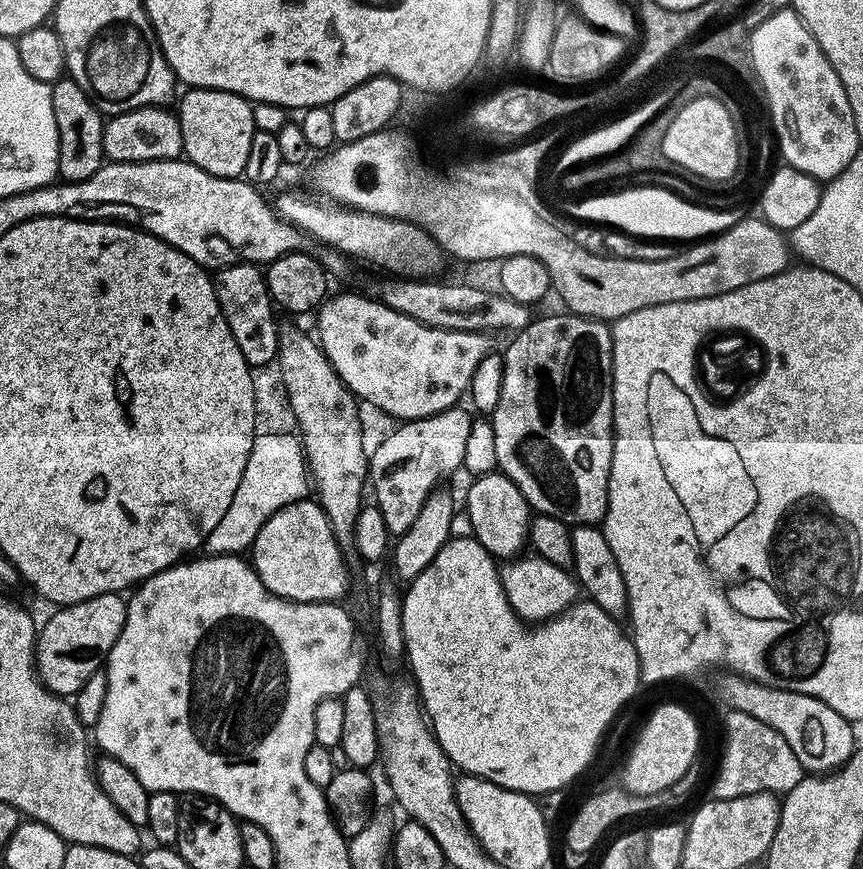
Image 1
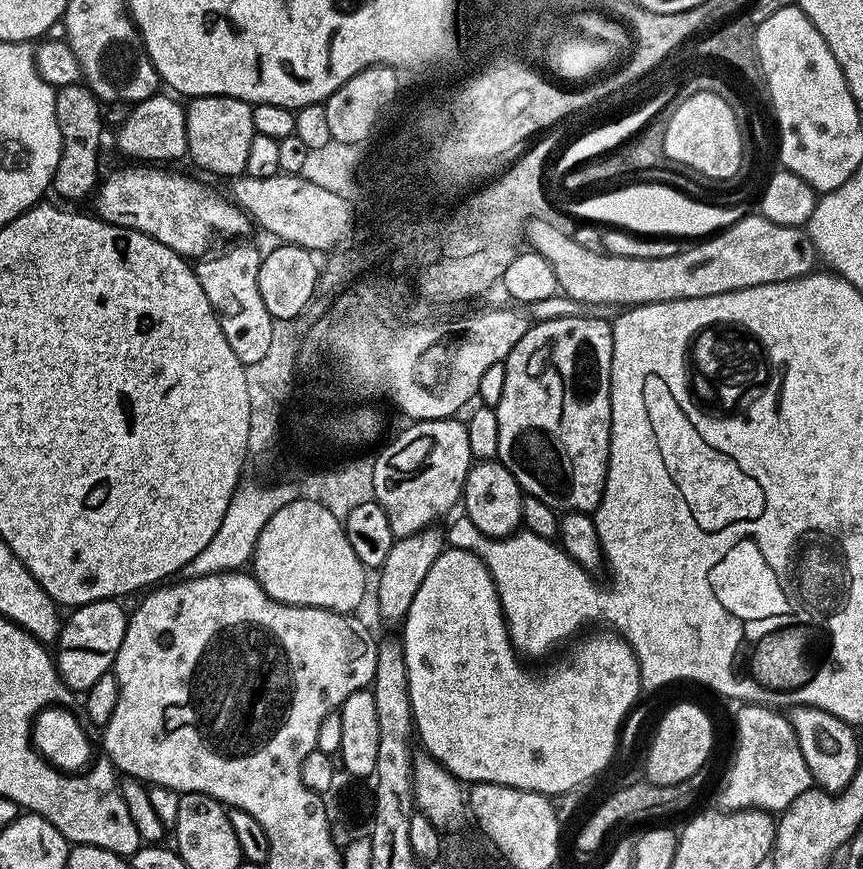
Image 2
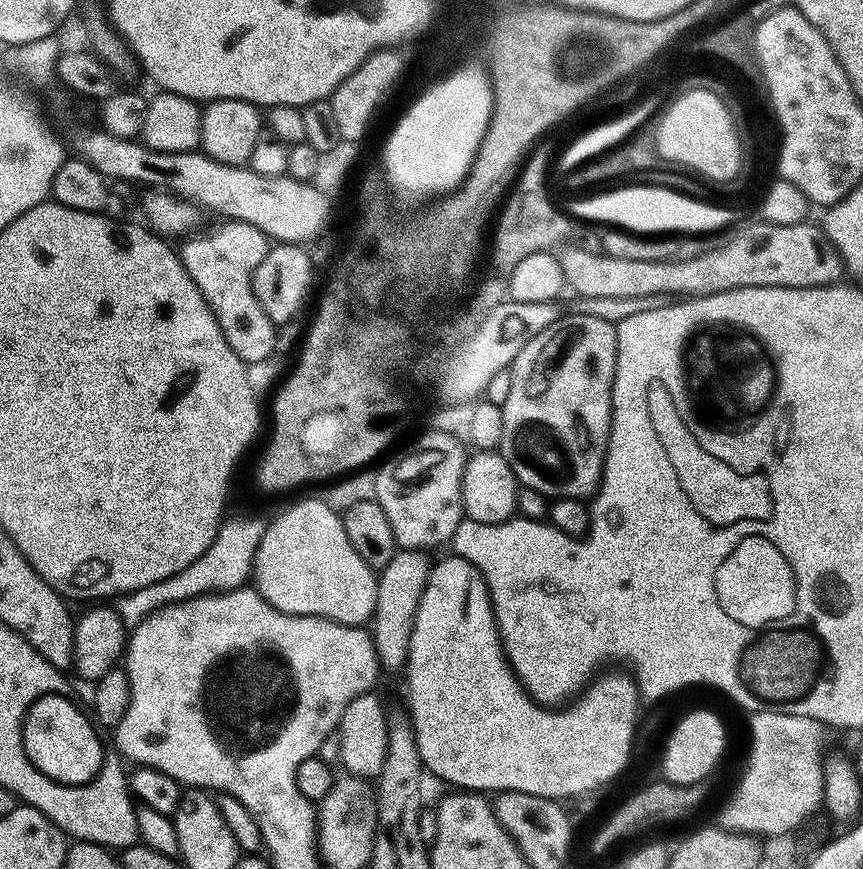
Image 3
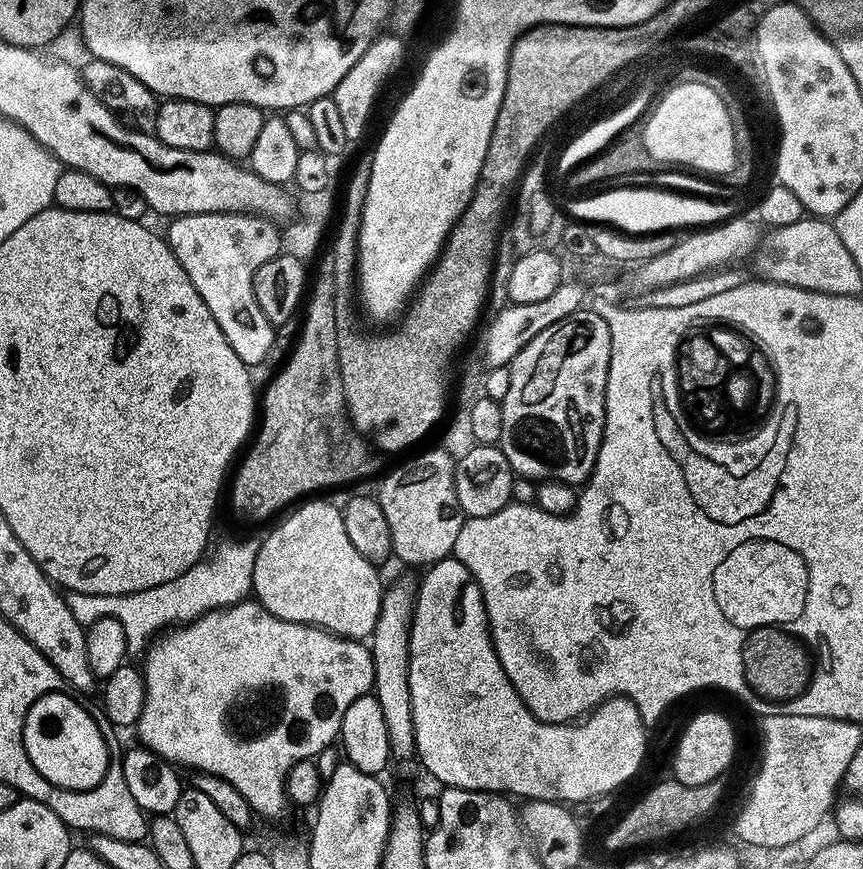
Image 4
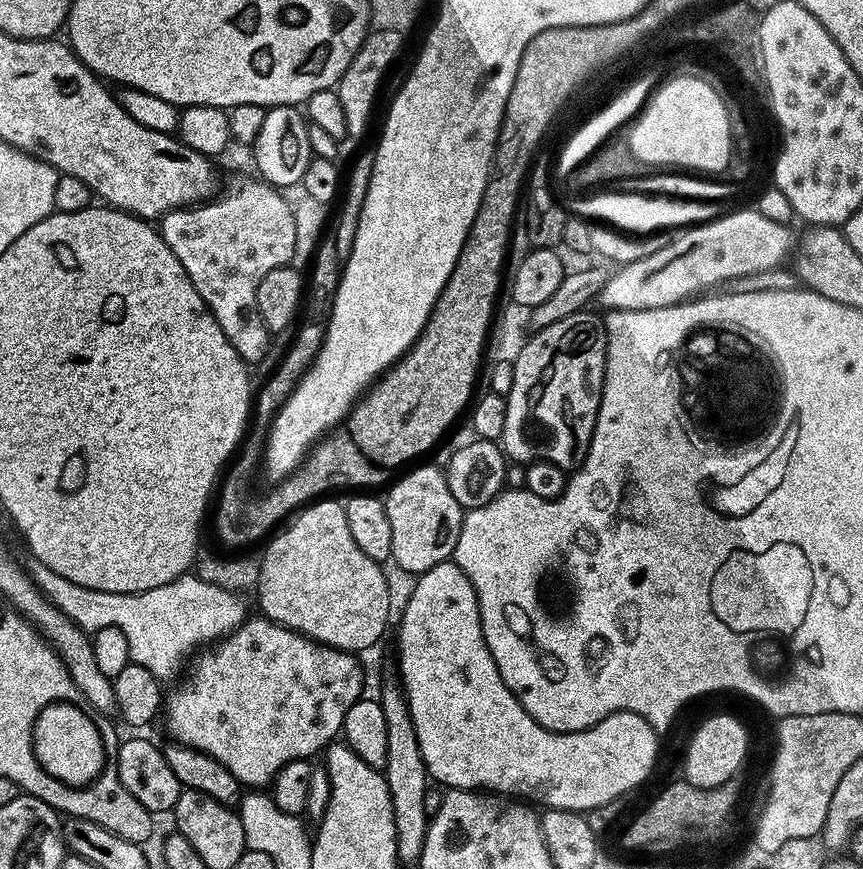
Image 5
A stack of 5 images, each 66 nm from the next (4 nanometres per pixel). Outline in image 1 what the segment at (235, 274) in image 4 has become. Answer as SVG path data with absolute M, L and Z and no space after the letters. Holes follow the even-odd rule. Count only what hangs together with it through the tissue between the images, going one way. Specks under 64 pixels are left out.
M243 262L230 264L227 268L221 268L215 273L214 283L216 285L218 306L226 318L226 326L230 326L230 334L234 334L234 342L238 342L238 350L242 350L242 358L246 358L246 362L253 369L273 363L280 351L282 332L281 329L276 329L276 316L272 313L274 303L268 292L265 273L254 264L245 264Z

